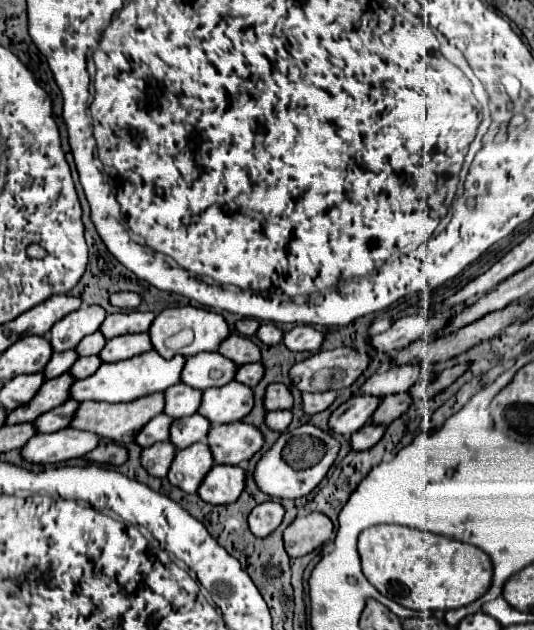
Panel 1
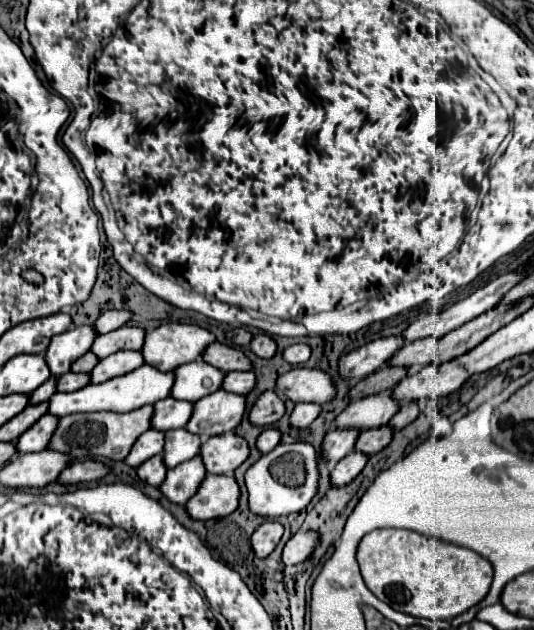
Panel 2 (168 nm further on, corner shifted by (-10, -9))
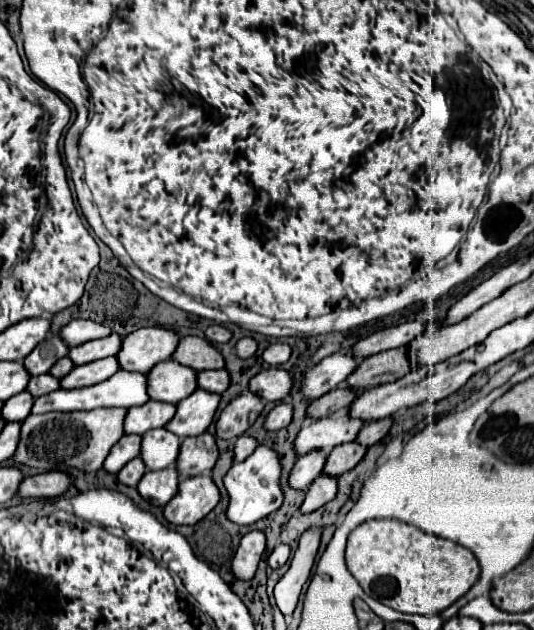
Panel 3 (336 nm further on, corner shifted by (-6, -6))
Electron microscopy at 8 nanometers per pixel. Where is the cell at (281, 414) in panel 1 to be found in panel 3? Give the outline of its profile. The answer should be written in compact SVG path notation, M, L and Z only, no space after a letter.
M239 436L235 442L235 462L243 462L251 452L255 452L257 440L251 436Z

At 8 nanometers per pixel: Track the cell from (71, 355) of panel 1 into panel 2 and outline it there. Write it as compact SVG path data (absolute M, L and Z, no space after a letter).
M49 377L39 389L35 389L31 395L29 395L29 405L39 405L39 403L45 403L49 401L49 397L55 393L55 377Z

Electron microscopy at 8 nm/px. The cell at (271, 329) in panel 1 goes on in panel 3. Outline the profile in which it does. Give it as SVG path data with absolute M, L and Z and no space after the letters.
M241 338L239 342L237 342L237 356L239 358L251 358L255 352L257 352L257 340L255 338Z

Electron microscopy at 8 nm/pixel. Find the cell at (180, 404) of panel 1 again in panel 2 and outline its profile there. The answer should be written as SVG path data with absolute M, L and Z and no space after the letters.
M167 397L153 405L151 429L165 433L169 429L185 427L191 417L191 409L193 409L193 403L187 403L187 401L183 403L183 401L175 401L173 397Z

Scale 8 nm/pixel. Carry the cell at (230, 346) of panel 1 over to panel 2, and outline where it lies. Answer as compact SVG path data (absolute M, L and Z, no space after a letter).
M221 343L207 345L207 349L203 351L201 359L205 363L217 367L221 373L229 373L229 371L249 371L251 369L249 359L239 349L233 349L229 345L221 345Z

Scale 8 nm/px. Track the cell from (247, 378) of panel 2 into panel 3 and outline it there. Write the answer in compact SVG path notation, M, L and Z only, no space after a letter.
M201 370L197 374L197 384L199 388L207 390L207 392L217 392L223 394L223 390L227 390L227 386L231 384L231 376L227 374L227 370Z

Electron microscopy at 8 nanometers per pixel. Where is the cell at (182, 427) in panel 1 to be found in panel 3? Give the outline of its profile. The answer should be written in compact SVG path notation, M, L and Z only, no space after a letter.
M165 428L143 434L141 458L147 470L161 470L161 468L173 466L177 462L179 446L181 446L181 438L171 434Z

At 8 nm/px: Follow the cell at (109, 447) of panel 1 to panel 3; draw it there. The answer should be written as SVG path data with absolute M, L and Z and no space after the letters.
M47 472L29 476L19 486L19 496L23 498L55 498L69 490L73 476L67 472Z

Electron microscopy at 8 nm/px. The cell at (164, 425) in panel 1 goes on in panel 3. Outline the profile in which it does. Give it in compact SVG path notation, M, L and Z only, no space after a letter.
M127 434L123 436L109 452L103 468L107 472L119 472L129 460L137 458L139 456L139 442L141 442L141 436L137 434Z

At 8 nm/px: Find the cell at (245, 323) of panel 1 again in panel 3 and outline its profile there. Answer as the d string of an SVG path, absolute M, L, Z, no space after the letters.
M219 324L209 326L209 328L205 330L205 336L207 336L207 340L211 340L211 342L219 342L219 344L229 342L229 340L233 338L231 330L229 330L229 328L225 328L225 326L219 326Z

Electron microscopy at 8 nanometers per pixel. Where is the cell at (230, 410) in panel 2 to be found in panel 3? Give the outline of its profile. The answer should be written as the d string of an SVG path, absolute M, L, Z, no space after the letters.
M195 390L189 398L177 404L177 414L165 428L177 434L179 438L199 436L207 432L207 428L211 426L219 404L221 404L221 394Z

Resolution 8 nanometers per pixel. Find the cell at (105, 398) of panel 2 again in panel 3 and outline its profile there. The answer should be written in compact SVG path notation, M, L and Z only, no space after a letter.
M119 370L117 374L113 374L109 380L99 382L95 386L83 388L83 390L55 390L53 394L45 394L43 398L35 398L33 410L31 414L45 414L45 412L73 412L73 410L93 410L93 408L111 408L111 406L123 406L123 408L131 408L131 406L141 406L149 400L147 394L147 376L139 374L139 372L129 372L129 370Z

